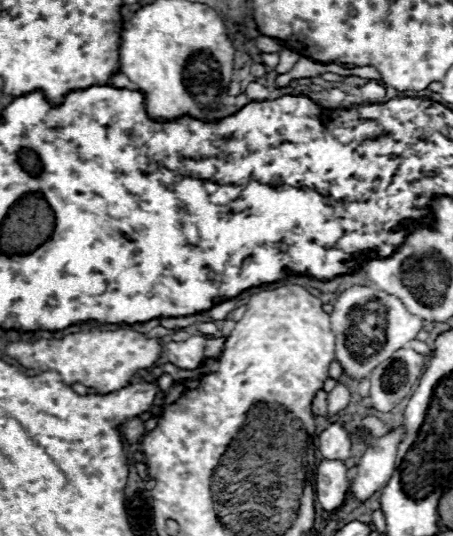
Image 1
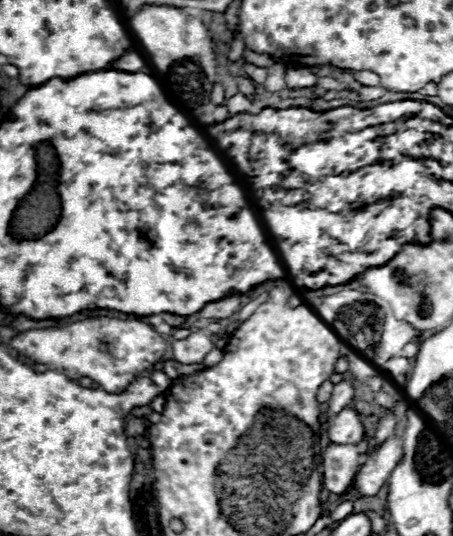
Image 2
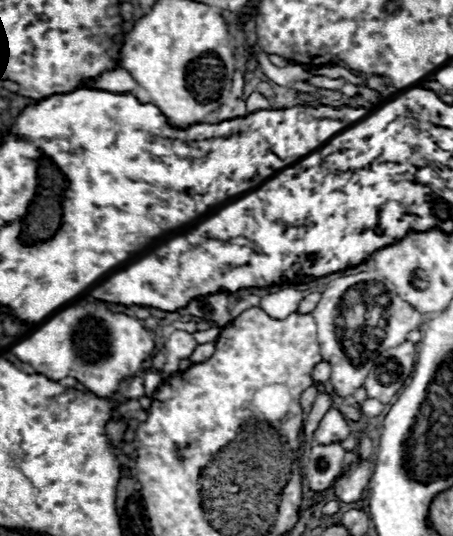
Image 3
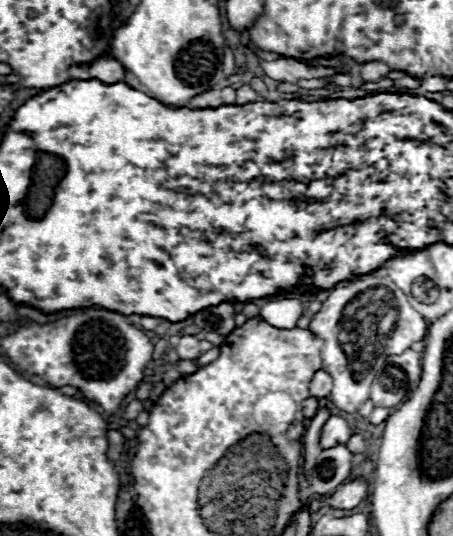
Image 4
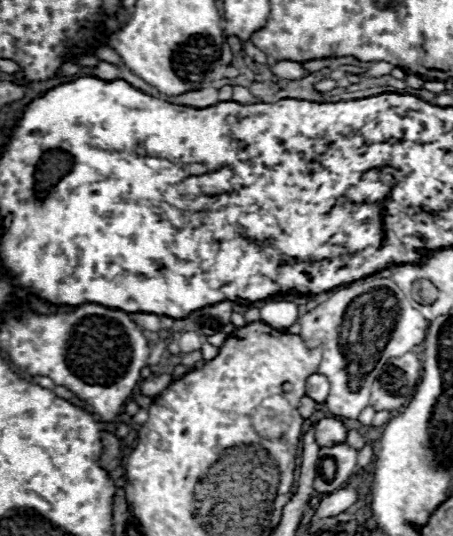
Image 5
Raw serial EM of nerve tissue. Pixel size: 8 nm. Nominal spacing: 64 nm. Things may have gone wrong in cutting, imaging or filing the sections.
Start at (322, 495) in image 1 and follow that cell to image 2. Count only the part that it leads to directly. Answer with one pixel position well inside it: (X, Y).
(342, 468)

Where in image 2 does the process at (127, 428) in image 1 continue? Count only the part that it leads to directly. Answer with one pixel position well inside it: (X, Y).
(136, 426)

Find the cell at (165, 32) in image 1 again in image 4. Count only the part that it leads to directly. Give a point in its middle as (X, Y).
(174, 44)

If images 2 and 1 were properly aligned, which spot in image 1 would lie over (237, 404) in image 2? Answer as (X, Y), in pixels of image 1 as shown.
(230, 410)

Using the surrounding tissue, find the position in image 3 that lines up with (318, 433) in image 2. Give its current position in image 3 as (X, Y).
(304, 435)

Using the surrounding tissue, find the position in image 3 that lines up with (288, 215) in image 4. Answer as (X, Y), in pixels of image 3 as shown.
(282, 207)

